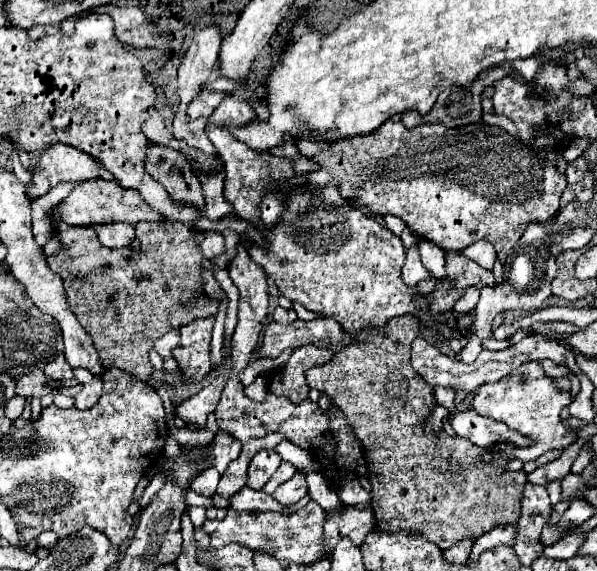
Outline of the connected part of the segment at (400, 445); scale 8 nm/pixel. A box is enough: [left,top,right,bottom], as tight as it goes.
[306,316,526,550]

